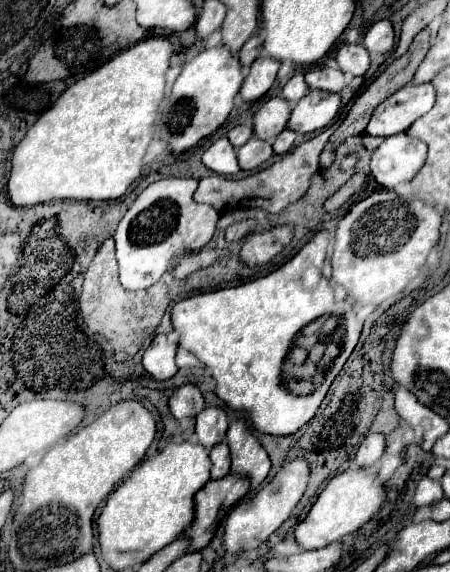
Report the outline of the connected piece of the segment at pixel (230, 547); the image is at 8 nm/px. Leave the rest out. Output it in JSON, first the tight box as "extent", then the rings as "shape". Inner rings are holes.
{"extent":[223,458,311,554],"shape":[[[295,458],[283,464],[275,474],[275,478],[267,486],[259,488],[249,502],[247,498],[243,498],[239,504],[235,504],[233,510],[225,516],[225,536],[223,536],[225,552],[235,554],[241,550],[257,548],[261,542],[265,542],[289,518],[289,514],[301,500],[309,482],[309,474],[311,474],[309,462],[305,458]]]}

